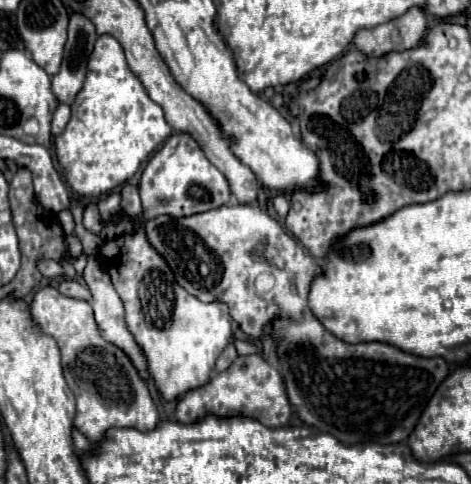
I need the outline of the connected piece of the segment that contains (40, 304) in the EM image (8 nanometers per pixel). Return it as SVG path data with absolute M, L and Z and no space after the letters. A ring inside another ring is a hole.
M41 287L31 303L33 319L41 325L43 333L55 337L63 355L63 373L69 389L75 393L77 413L75 427L91 441L101 441L103 433L111 427L135 427L139 431L149 431L157 425L159 415L149 395L147 383L137 373L131 359L105 341L95 319L93 309L87 301L69 299L61 295L55 287ZM77 357L77 375L75 375Z

